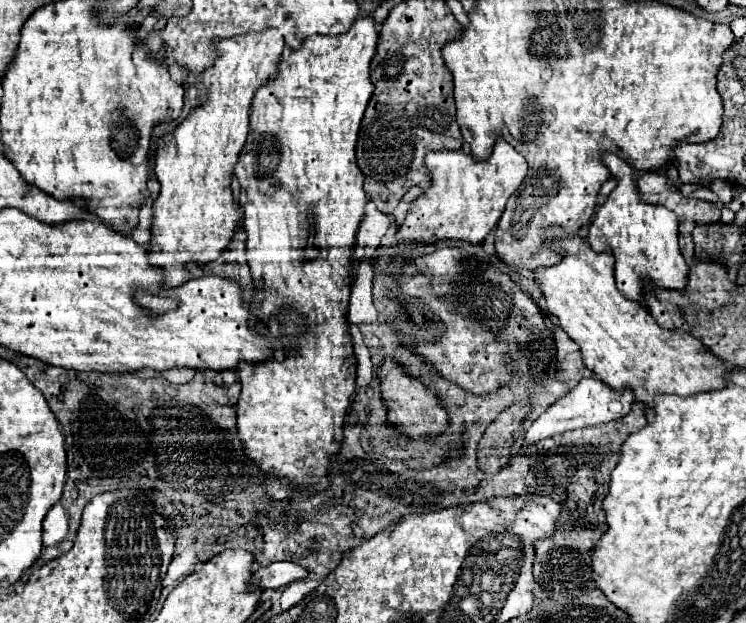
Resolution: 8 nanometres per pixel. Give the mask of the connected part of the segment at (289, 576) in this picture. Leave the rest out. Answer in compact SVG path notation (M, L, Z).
M273 562L253 572L253 586L259 586L263 590L277 590L279 586L287 586L307 576L309 576L309 570L303 566L297 566L295 562Z

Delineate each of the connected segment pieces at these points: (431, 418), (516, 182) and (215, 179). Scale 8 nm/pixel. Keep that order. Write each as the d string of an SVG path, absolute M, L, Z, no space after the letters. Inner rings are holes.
M391 360L383 362L379 378L381 378L381 392L389 408L389 422L401 424L403 430L413 438L421 434L441 434L447 428L449 418L439 398L427 386L423 386L417 378L409 378L399 364Z
M497 136L493 152L485 160L477 160L471 152L439 150L425 156L431 174L431 186L411 202L405 222L399 226L397 242L419 244L437 240L465 240L479 244L501 218L507 198L521 186L527 176L525 158L503 138Z
M267 28L261 32L245 32L231 38L213 38L217 58L211 68L201 74L205 86L205 102L189 112L189 116L171 132L163 134L157 140L155 156L155 176L161 184L159 198L153 202L153 226L151 226L151 246L149 246L149 264L165 268L165 286L179 286L189 278L185 270L187 264L207 264L213 262L221 250L227 248L237 222L241 220L241 210L233 206L231 178L233 166L245 144L249 132L249 106L255 94L255 88L265 80L273 78L277 72L277 62L285 40L279 30Z

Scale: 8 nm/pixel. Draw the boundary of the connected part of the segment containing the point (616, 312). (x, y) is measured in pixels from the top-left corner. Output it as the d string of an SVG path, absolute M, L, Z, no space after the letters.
M563 232L563 236L547 238L543 244L553 250L563 250L563 258L555 266L535 268L535 282L543 292L547 312L557 316L559 326L579 344L585 366L593 370L603 382L617 390L631 388L635 392L635 400L647 406L653 406L653 394L657 392L691 396L723 386L723 372L727 370L725 364L701 342L697 342L695 336L689 336L681 330L661 328L641 302L629 300L617 290L613 278L613 254L609 254L609 250L595 252L587 240L569 232Z

